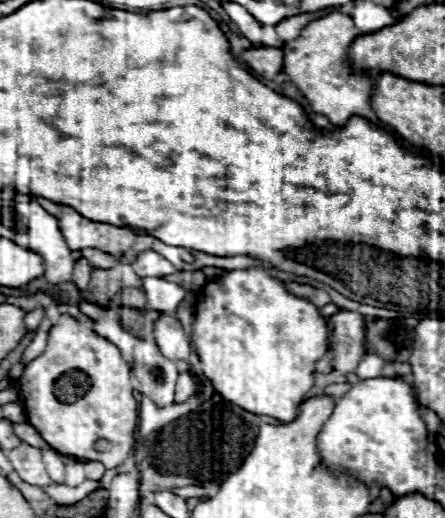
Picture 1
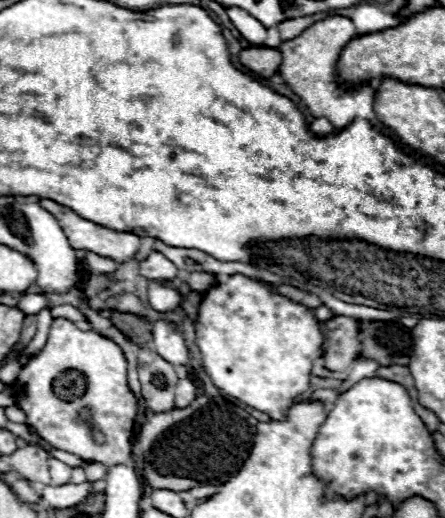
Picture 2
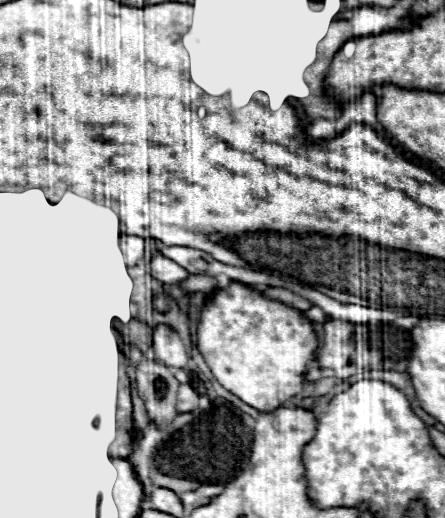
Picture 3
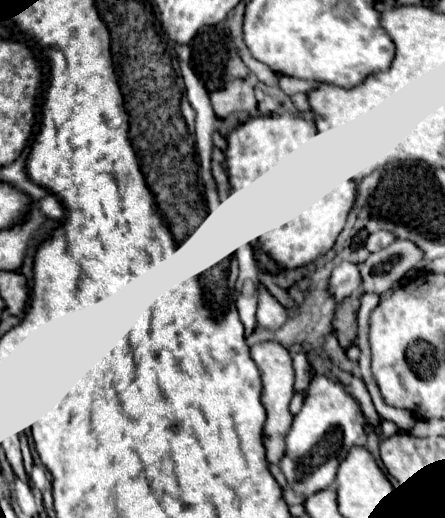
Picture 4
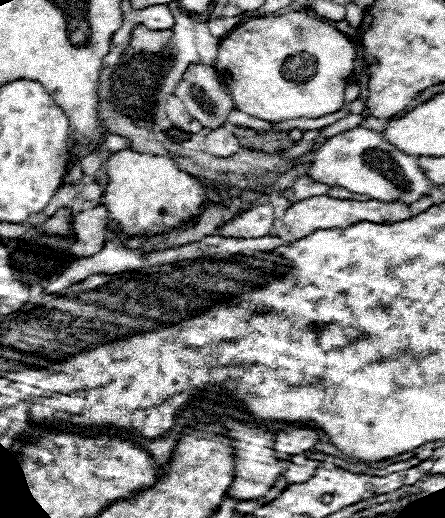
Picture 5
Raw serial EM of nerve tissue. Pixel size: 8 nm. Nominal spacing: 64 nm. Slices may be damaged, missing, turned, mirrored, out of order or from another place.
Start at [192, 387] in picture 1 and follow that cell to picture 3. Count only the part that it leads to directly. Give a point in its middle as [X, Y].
[188, 400]

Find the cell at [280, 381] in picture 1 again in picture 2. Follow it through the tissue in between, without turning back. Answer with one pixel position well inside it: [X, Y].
[259, 347]

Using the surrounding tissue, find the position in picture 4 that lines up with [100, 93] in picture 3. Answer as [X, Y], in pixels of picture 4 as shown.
[137, 452]

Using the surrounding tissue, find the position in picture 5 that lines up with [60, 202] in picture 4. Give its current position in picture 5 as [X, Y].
[194, 404]

